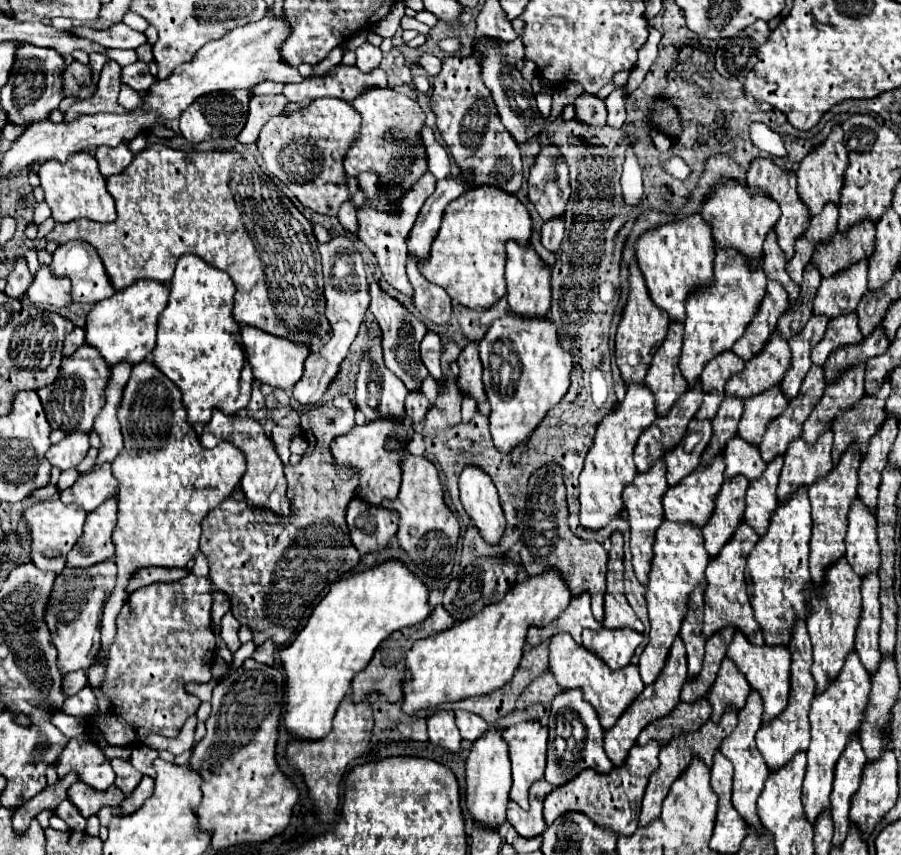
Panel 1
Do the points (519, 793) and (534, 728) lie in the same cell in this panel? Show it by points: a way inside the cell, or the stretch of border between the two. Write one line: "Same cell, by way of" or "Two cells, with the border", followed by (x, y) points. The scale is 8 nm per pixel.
Same cell, by way of (521, 786)

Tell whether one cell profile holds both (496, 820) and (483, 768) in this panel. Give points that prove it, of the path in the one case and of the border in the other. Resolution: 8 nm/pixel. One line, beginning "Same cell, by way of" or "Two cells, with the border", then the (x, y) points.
Same cell, by way of (494, 821)

